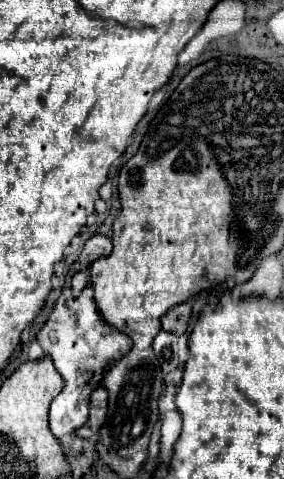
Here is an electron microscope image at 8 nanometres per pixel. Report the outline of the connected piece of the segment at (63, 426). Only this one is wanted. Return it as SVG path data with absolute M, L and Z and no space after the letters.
M87 287L79 297L73 297L69 289L63 289L49 319L37 333L37 341L43 351L51 355L55 369L65 381L63 391L53 399L49 409L49 425L55 437L73 435L89 419L89 397L101 385L105 367L119 361L131 349L131 339L111 327L101 315L93 299L93 289Z

